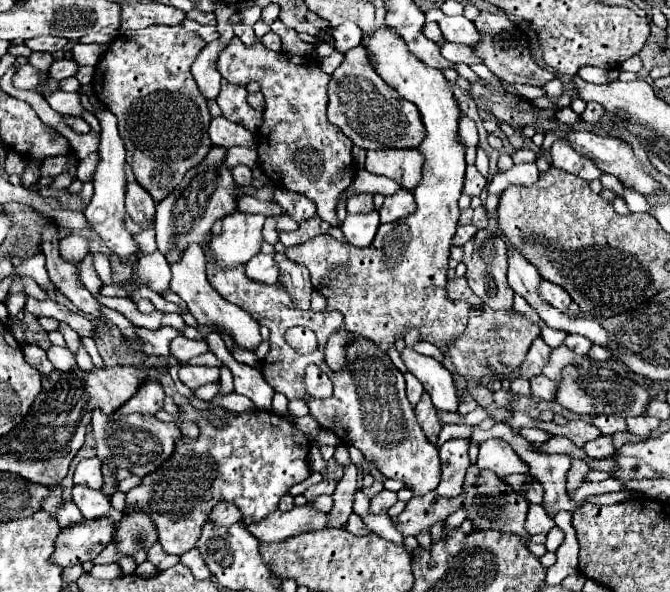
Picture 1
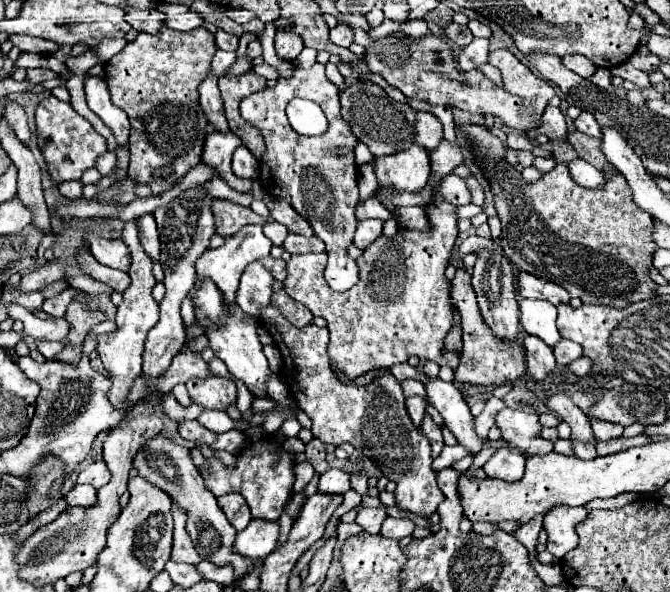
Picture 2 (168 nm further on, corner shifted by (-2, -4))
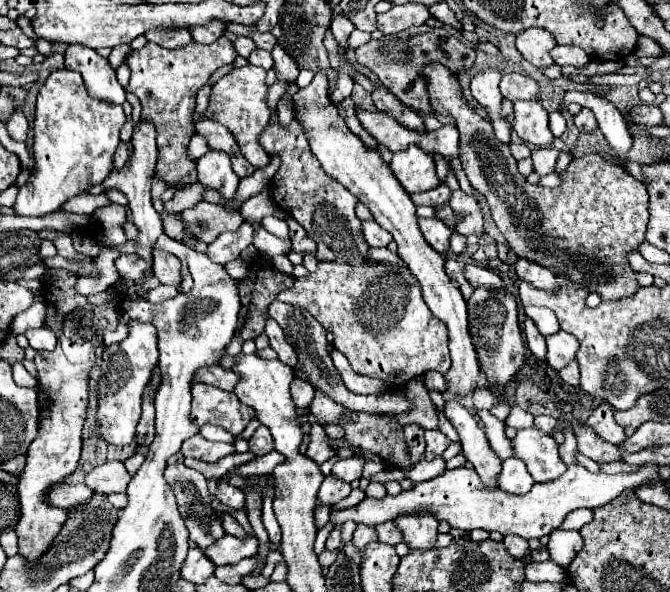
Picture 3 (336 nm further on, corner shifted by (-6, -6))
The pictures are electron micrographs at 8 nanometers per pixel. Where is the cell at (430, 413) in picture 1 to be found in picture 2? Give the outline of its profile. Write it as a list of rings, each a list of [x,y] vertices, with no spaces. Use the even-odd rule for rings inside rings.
[[[425,414],[423,418],[423,424],[421,424],[421,432],[427,436],[427,440],[431,442],[431,456],[437,458],[443,450],[443,436],[441,436],[441,428],[431,420],[429,414]]]

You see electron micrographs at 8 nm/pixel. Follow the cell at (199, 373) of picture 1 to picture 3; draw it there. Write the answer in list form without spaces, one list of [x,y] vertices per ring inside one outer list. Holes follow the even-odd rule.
[[[193,384],[191,422],[195,426],[215,424],[237,436],[255,416],[255,410],[241,404],[235,394],[207,384]]]

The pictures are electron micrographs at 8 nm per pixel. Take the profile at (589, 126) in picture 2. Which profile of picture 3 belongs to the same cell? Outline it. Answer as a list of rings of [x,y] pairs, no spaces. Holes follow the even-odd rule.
[[[581,108],[581,112],[575,116],[575,126],[583,132],[593,132],[597,130],[597,124],[595,124],[595,116],[589,108]]]

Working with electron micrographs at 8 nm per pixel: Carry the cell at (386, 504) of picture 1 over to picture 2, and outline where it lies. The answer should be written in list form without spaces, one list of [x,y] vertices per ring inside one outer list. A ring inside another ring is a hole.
[[[379,506],[379,508],[361,508],[355,522],[369,534],[379,534],[381,530],[381,524],[383,520],[387,518],[387,512],[385,512],[385,506]]]

